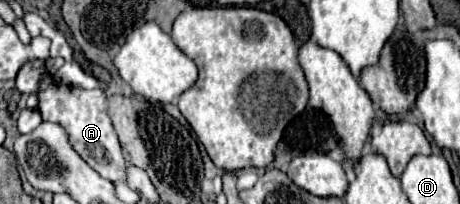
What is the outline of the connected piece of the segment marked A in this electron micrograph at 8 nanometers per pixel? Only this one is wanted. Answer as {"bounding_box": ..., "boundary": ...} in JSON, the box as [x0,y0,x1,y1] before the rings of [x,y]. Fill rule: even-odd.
{"bounding_box":[37,77,127,183],"boundary":[[[47,77],[39,85],[37,93],[39,93],[39,111],[43,121],[53,121],[65,127],[65,131],[69,133],[71,145],[87,161],[91,169],[95,169],[101,177],[107,177],[113,183],[127,179],[127,161],[123,157],[117,133],[107,113],[107,99],[103,95],[103,89],[85,91],[79,87],[59,85],[51,77]]]}

